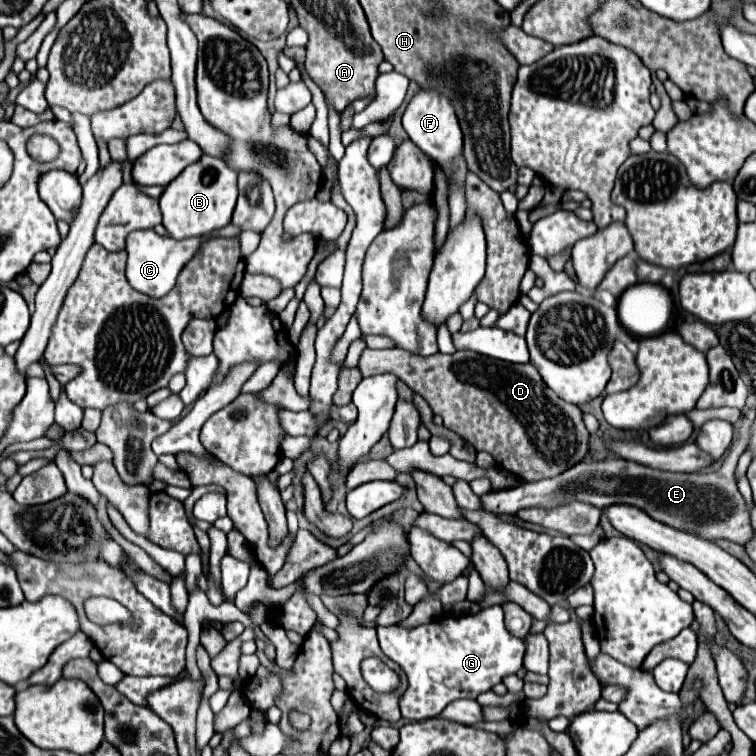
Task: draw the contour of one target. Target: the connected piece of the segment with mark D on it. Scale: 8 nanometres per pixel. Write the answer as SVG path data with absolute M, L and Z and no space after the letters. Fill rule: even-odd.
M366 348L366 350L362 352L362 356L360 356L358 368L360 368L362 376L374 376L374 374L386 374L386 372L390 372L390 374L394 374L396 378L400 378L402 382L406 382L416 394L420 394L420 396L428 402L428 406L430 406L430 410L432 410L434 414L442 416L446 428L450 428L450 430L454 430L456 434L460 434L460 436L462 436L466 442L470 442L478 452L484 450L484 452L492 454L498 468L508 470L508 472L514 472L514 474L518 474L520 478L526 478L526 480L554 478L554 476L562 474L564 470L572 468L574 464L582 462L582 458L584 458L586 452L588 452L588 430L586 430L586 426L584 426L580 408L578 408L578 406L572 406L572 404L568 404L568 402L564 402L564 400L560 400L560 398L556 398L556 394L552 394L552 390L548 390L548 386L544 384L542 376L538 374L538 370L536 370L532 364L508 364L508 362L494 360L494 358L488 358L488 356L482 356L482 354L476 354L476 352L468 352L468 350L464 350L464 352L454 352L454 354L442 354L442 352L438 352L438 354L434 354L434 356L426 356L426 358L424 358L424 356L408 354L408 352L402 350L402 348L392 348L392 350L372 350L372 348ZM522 424L536 424L536 462L534 462L534 444L532 444L532 440L530 440L530 436L528 436L528 432L526 432L526 428L524 428Z

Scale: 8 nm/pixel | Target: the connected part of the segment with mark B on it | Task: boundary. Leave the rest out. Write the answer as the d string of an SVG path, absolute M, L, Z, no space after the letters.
M202 156L198 162L188 166L180 178L174 178L160 196L162 224L168 234L176 240L208 236L214 230L224 228L232 220L236 206L238 188L236 188L236 170L232 170L222 158Z

